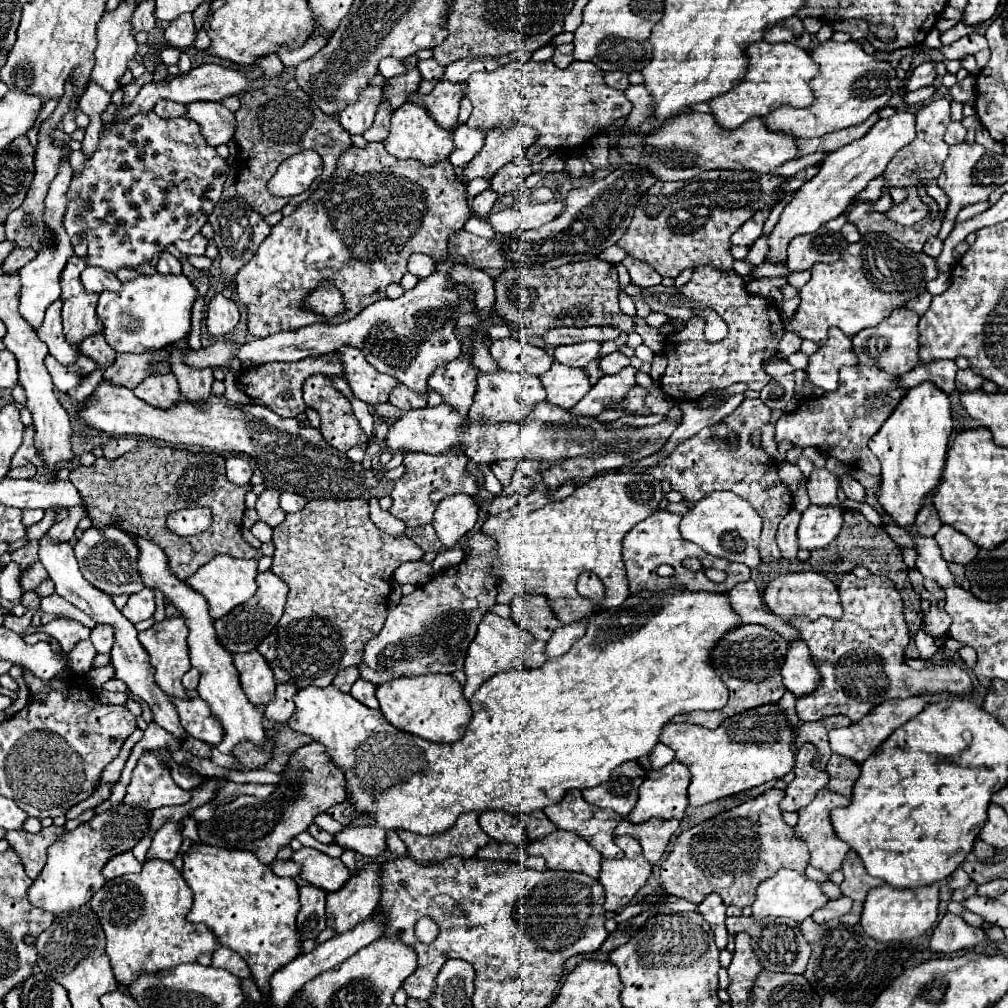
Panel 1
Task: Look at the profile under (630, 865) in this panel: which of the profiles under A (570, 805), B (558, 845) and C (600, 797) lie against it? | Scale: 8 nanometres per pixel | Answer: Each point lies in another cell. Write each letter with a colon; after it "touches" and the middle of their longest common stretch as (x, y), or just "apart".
A: touches (619, 848)
B: touches (600, 868)
C: apart

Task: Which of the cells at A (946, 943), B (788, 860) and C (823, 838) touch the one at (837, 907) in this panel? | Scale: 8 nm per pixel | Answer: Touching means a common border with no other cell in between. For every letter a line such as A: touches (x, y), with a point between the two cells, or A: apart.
A: apart
B: apart
C: apart

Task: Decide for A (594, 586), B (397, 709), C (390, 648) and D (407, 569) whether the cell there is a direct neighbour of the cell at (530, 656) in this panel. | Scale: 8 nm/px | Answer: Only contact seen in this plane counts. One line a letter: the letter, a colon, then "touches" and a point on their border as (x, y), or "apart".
A: apart
B: touches (463, 694)
C: touches (472, 640)
D: apart

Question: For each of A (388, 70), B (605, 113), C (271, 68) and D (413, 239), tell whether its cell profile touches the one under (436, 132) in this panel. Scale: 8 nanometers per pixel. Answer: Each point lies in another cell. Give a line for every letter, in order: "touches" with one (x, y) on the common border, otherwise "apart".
A: apart
B: apart
C: apart
D: touches (410, 158)

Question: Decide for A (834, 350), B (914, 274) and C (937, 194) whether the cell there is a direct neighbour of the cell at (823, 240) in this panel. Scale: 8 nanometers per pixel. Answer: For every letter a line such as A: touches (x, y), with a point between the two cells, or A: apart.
A: apart
B: touches (833, 261)
C: apart

